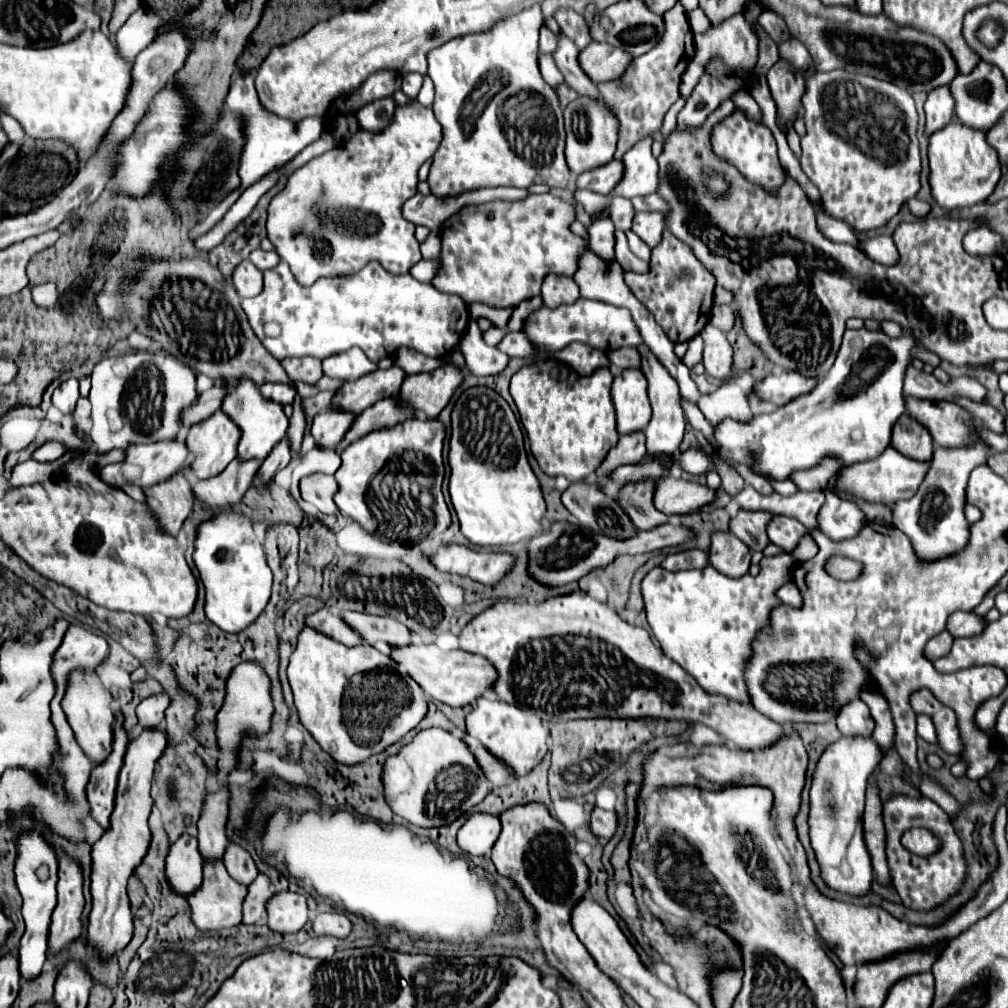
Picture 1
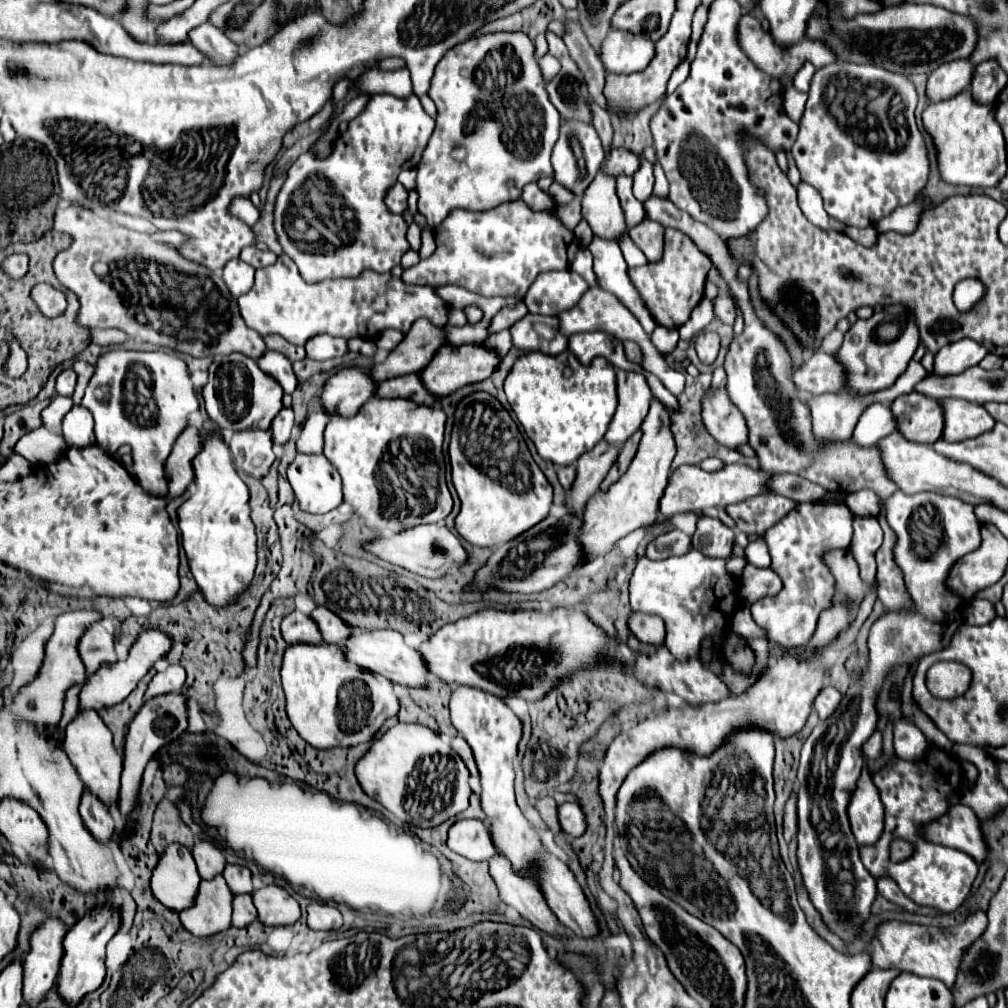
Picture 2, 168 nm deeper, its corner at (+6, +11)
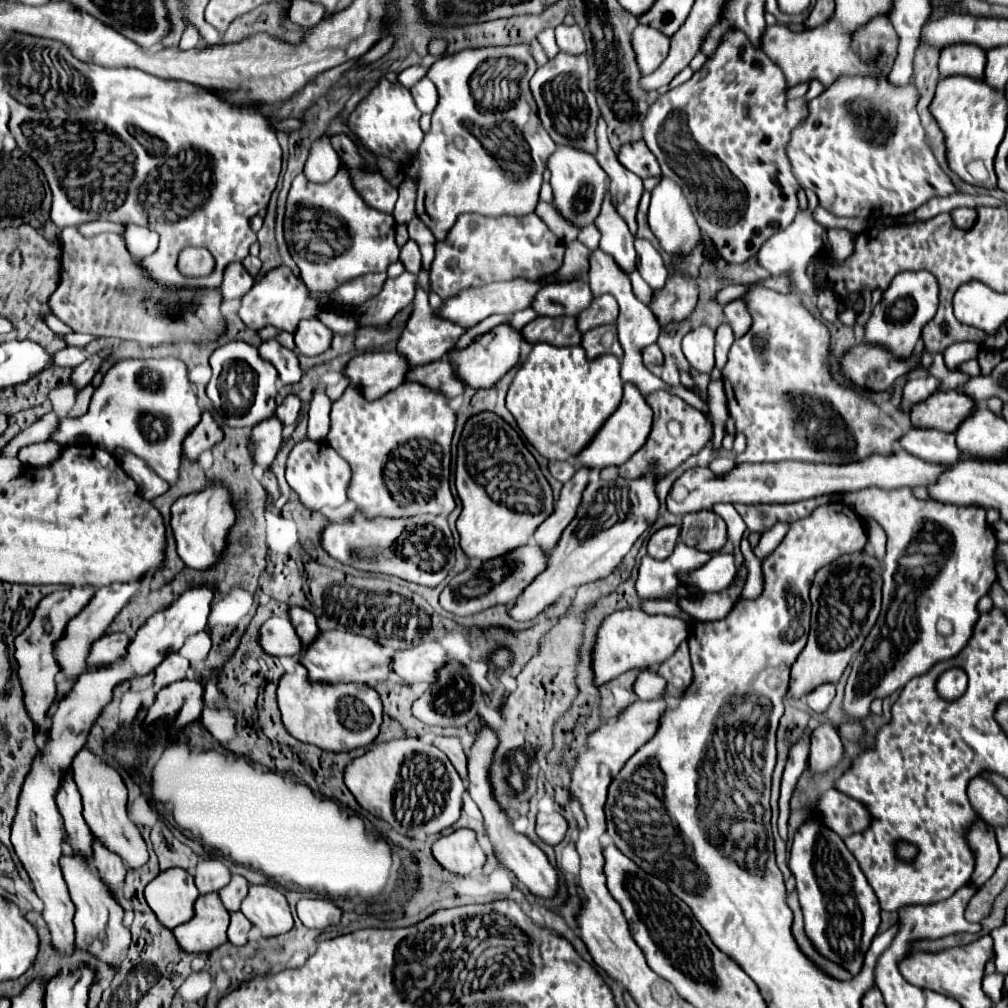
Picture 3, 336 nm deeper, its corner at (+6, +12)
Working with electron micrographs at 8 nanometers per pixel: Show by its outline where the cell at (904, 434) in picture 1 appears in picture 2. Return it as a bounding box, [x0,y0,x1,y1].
[892,393,944,443]

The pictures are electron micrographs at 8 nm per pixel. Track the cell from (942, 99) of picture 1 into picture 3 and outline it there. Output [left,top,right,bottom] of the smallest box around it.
[940,42,986,78]

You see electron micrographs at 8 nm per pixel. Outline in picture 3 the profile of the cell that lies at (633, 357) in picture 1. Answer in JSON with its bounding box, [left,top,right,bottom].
[642,344,664,366]

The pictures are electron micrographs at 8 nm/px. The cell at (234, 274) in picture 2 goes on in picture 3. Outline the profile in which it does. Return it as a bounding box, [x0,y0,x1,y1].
[220,262,254,300]

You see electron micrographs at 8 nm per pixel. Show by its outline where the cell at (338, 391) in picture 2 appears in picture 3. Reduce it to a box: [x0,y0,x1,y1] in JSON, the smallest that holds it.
[344,352,412,400]

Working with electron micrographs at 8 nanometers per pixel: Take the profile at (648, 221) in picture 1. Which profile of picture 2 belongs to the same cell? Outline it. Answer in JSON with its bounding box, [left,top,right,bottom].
[628,219,664,261]

